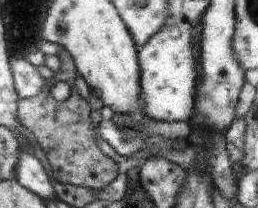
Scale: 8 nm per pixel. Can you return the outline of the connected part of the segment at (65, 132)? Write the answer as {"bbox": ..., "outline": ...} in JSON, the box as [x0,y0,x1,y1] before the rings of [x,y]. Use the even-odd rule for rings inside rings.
{"bbox":[18,47,118,189],"outline":[[[61,47],[58,57],[61,62],[60,69],[55,73],[47,72],[41,90],[31,98],[18,100],[18,122],[33,134],[37,144],[46,152],[55,180],[63,184],[105,189],[116,178],[118,165],[107,157],[96,143],[89,117],[90,104],[77,90],[75,83],[77,69],[72,56],[67,49]],[[58,81],[66,82],[71,88],[71,94],[65,101],[56,101],[51,97],[50,88]]]}

